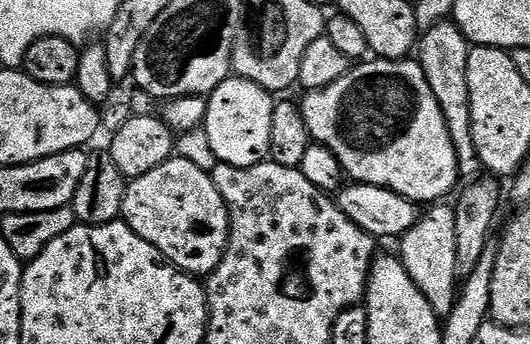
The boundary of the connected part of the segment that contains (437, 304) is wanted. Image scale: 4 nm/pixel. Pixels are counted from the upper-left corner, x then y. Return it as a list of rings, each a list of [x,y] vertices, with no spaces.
[[[436,203],[419,214],[403,237],[399,238],[398,256],[406,267],[410,279],[426,295],[426,303],[434,310],[437,317],[446,319],[452,313],[458,296],[458,278],[456,276],[456,256],[454,255],[454,215],[455,208],[448,203]]]

